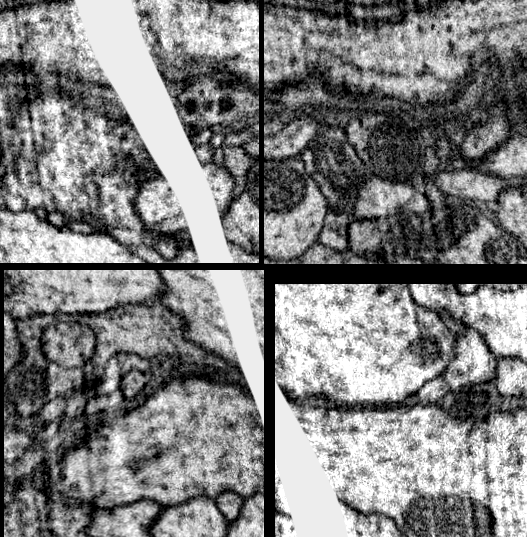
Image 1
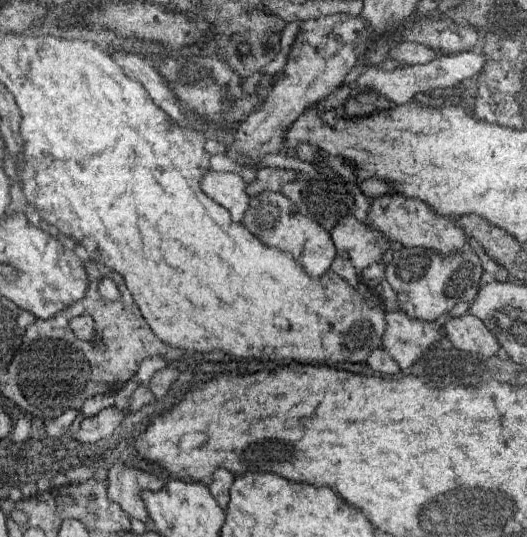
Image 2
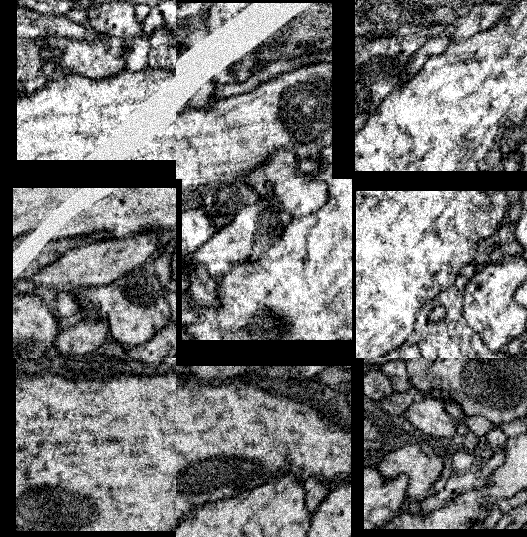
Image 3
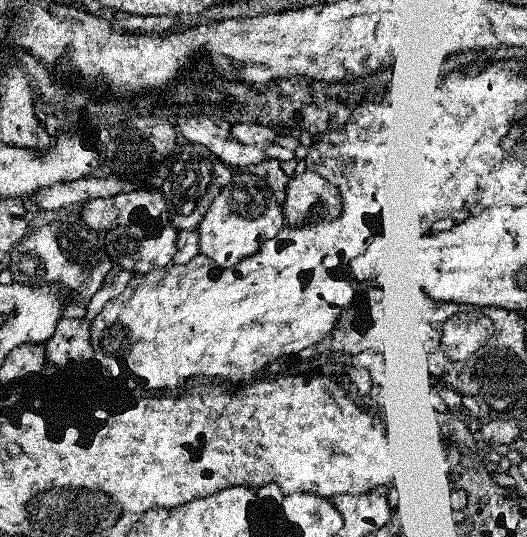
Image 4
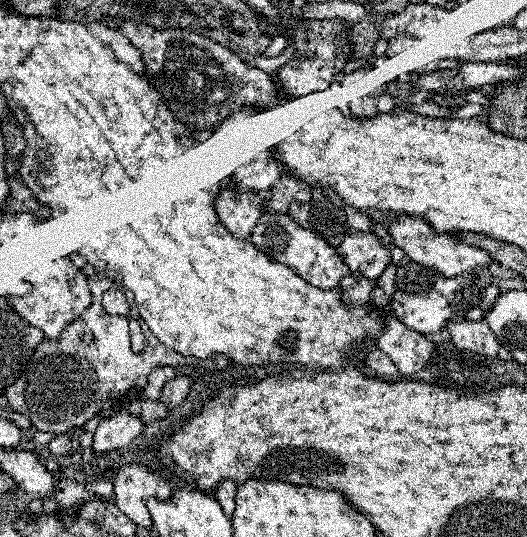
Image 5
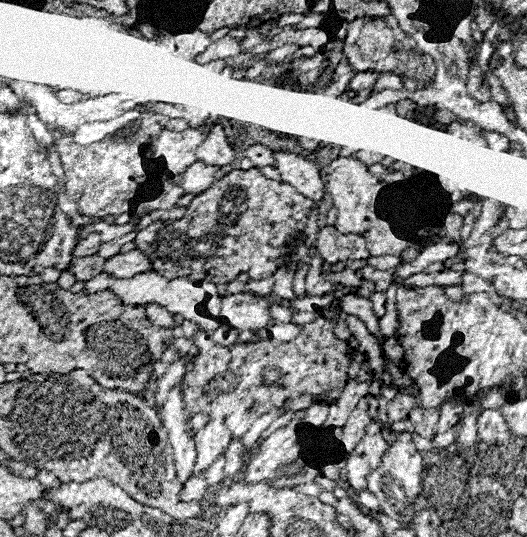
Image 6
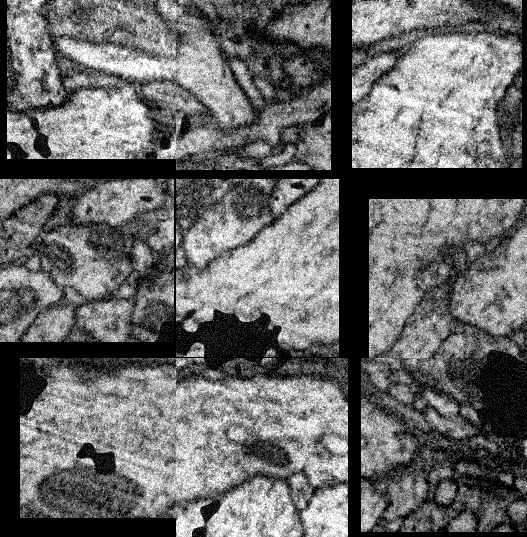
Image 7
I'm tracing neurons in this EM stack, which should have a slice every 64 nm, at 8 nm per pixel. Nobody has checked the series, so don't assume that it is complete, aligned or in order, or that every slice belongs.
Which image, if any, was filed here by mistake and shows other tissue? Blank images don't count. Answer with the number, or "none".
6

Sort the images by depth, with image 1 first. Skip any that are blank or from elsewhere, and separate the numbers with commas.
1, 4, 7, 2, 5, 3

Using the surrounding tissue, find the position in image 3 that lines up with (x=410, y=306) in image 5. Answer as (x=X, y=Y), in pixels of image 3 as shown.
(x=144, y=315)

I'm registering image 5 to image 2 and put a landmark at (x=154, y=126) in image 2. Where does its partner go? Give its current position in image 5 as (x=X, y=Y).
(x=145, y=109)

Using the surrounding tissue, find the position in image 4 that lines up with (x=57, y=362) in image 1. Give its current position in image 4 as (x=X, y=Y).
(x=479, y=353)

